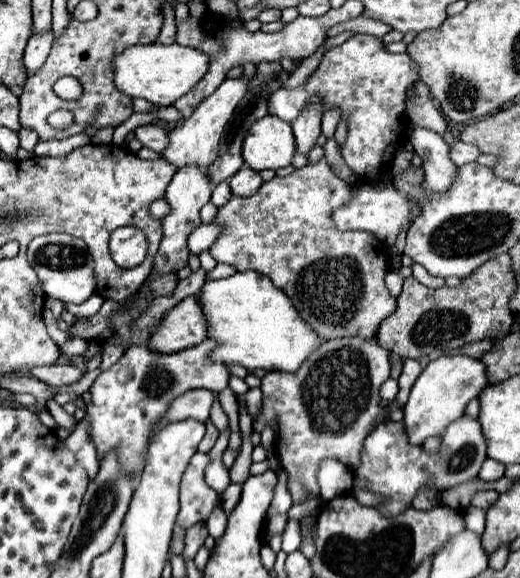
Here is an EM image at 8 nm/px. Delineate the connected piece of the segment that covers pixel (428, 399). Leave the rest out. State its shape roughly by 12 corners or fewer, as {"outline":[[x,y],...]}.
{"outline":[[441,355],[411,387],[409,441],[443,435],[487,387],[485,363]]}

